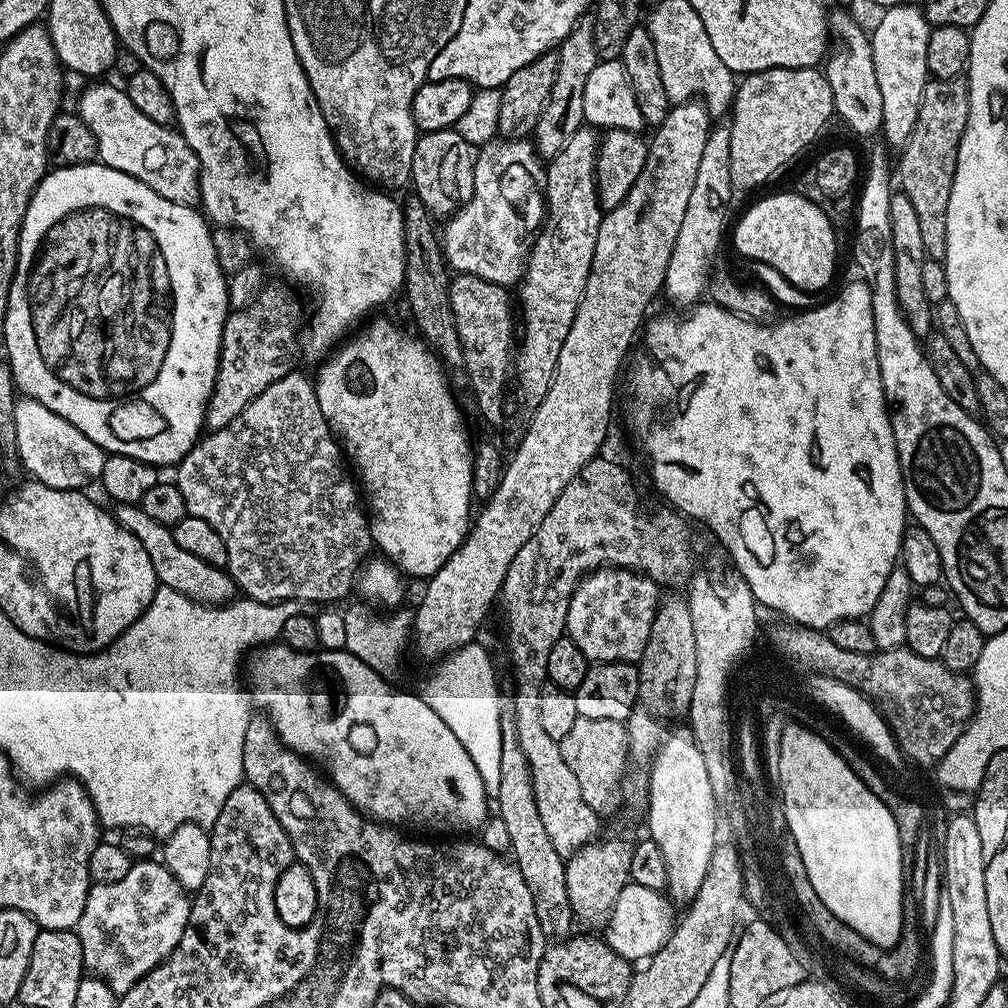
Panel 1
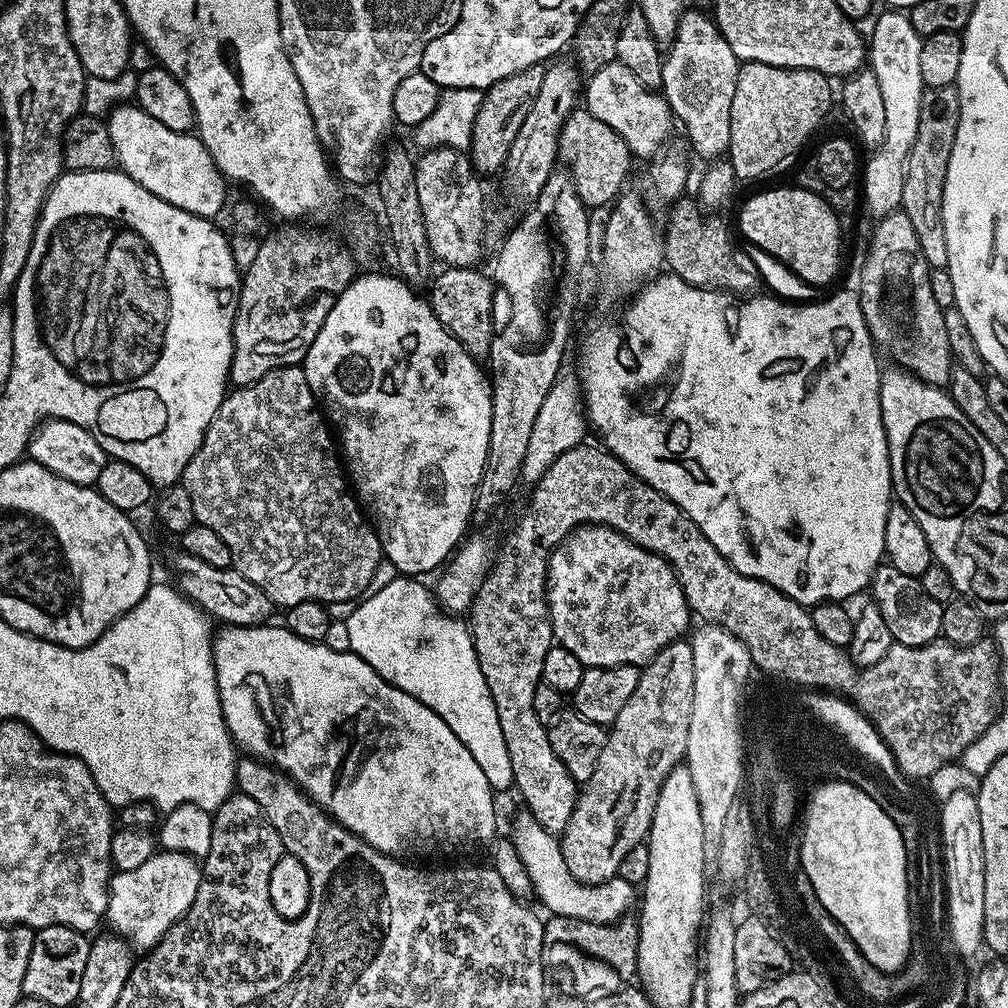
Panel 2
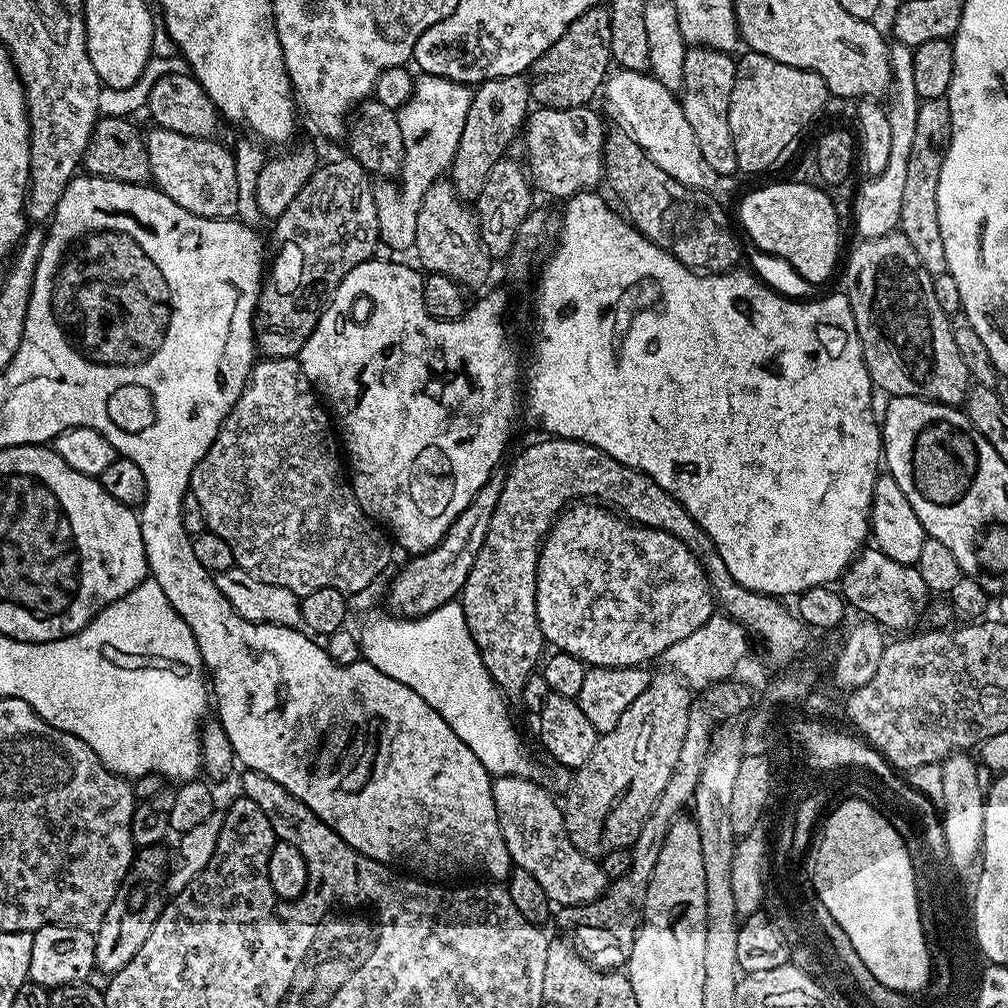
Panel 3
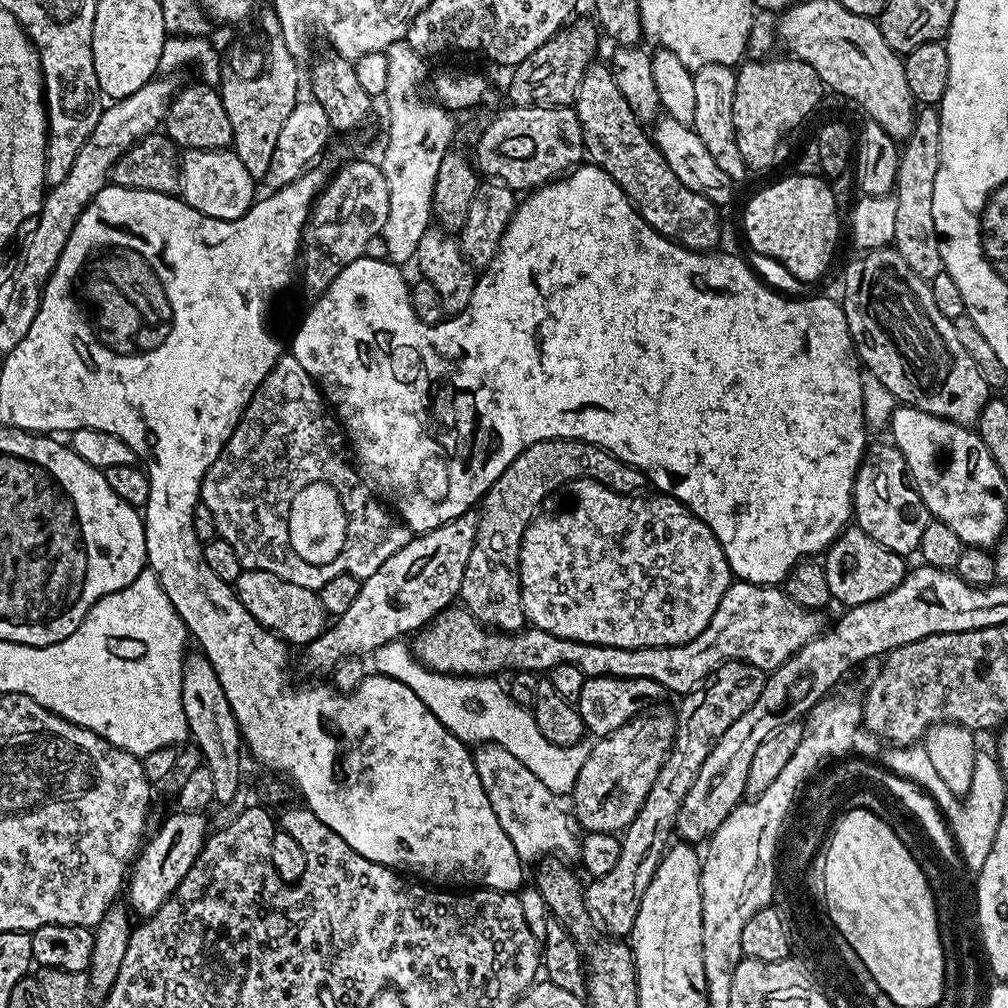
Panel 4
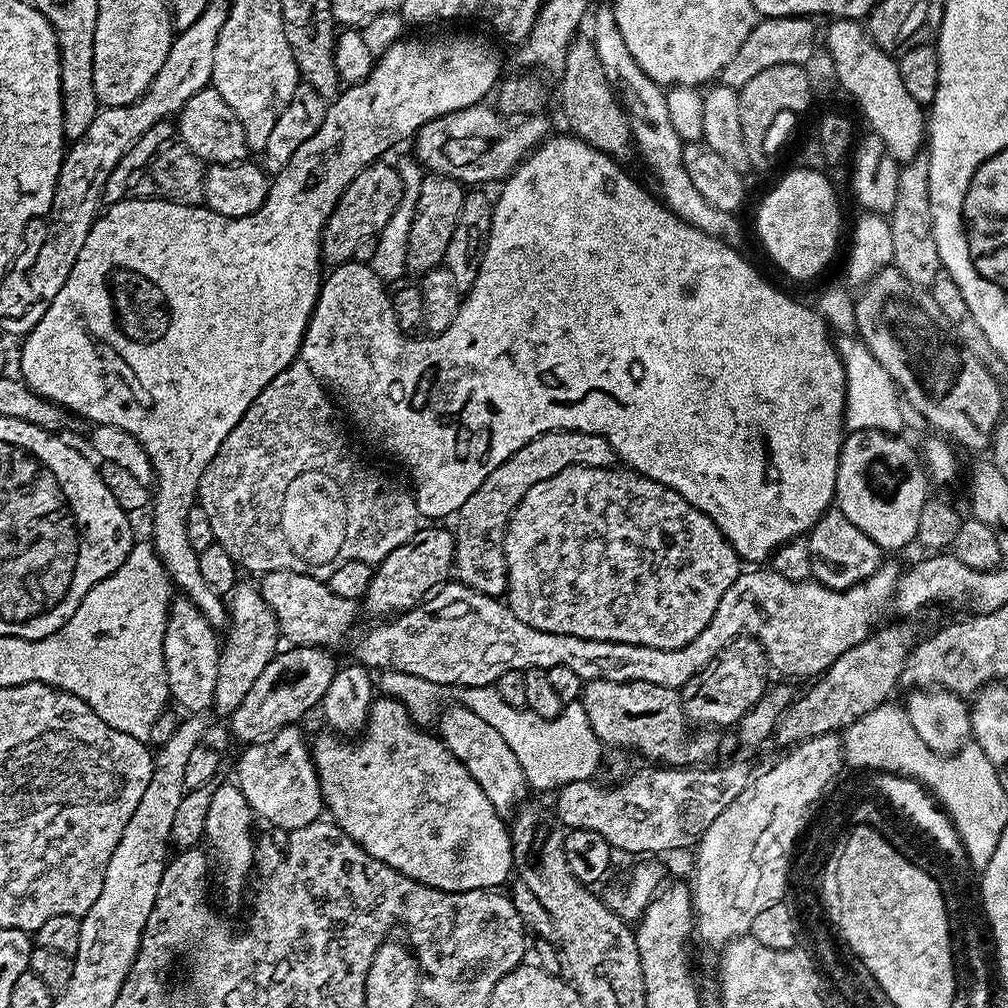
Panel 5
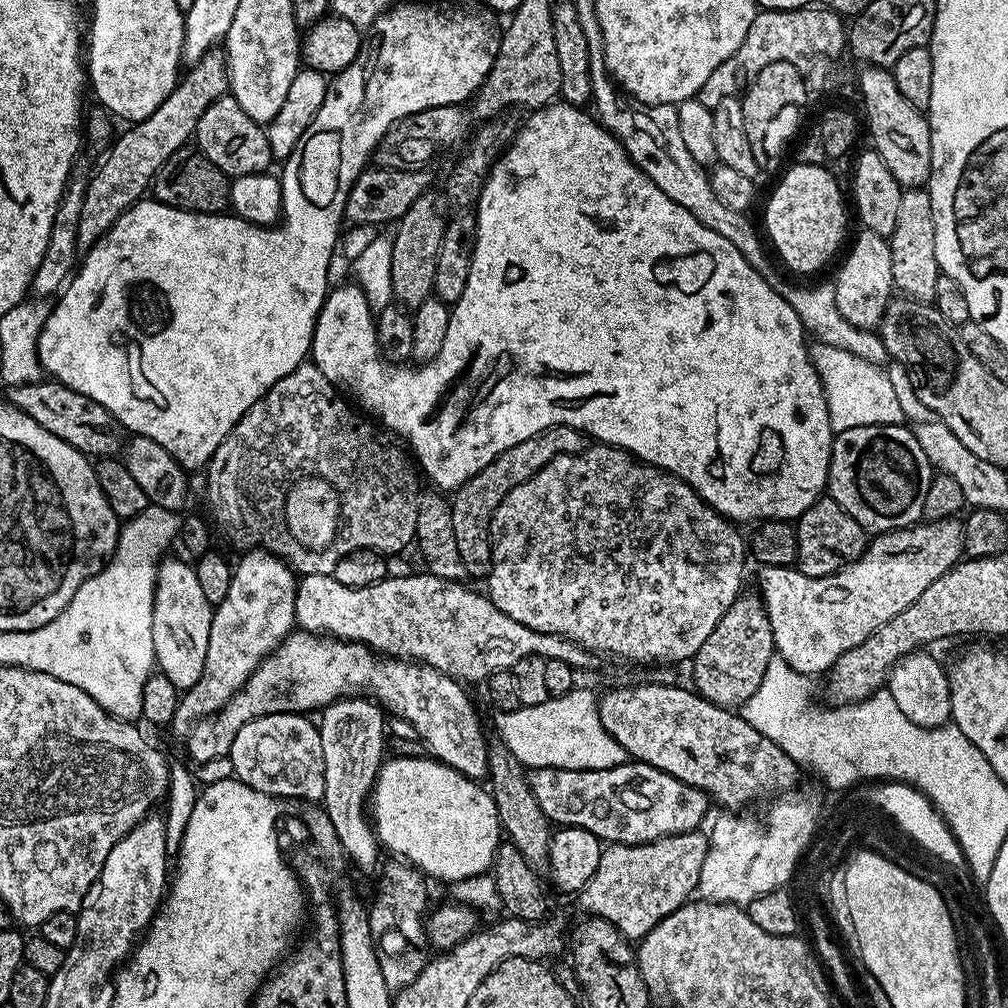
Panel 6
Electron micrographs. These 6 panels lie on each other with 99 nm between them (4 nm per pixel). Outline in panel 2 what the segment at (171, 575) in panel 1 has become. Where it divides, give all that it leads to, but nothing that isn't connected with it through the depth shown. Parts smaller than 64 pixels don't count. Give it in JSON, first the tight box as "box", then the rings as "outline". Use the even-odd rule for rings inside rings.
{"box":[172,550,274,626],"outline":[[[182,550],[177,551],[177,556],[172,560],[172,568],[176,571],[174,584],[179,591],[183,592],[201,612],[209,617],[217,616],[224,626],[260,626],[264,620],[274,611],[274,605],[270,597],[250,578],[246,578],[235,568],[219,568],[209,566],[207,562],[202,562],[202,558],[194,558]]]}

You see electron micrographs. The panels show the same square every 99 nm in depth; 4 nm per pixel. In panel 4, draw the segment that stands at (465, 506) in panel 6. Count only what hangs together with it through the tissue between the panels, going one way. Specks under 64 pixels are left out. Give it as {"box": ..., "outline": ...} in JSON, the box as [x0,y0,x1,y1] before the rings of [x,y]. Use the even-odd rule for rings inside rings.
{"box":[459,440,646,632],"outline":[[[539,440],[534,446],[521,448],[518,458],[502,470],[478,505],[478,534],[474,550],[470,550],[470,562],[466,562],[466,574],[462,574],[459,603],[485,628],[519,632],[525,627],[520,589],[522,538],[544,501],[572,480],[597,480],[610,490],[625,494],[639,493],[646,484],[644,473],[585,440]]]}

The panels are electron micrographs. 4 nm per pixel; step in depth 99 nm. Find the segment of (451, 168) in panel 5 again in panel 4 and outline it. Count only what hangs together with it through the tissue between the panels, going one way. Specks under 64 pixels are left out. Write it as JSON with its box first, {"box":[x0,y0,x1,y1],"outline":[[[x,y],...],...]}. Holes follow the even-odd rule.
{"box":[474,107,585,194],"outline":[[[505,107],[493,118],[492,124],[485,126],[484,133],[476,140],[474,167],[477,173],[500,181],[517,194],[524,194],[541,188],[550,180],[559,180],[585,159],[584,135],[575,107]]]}

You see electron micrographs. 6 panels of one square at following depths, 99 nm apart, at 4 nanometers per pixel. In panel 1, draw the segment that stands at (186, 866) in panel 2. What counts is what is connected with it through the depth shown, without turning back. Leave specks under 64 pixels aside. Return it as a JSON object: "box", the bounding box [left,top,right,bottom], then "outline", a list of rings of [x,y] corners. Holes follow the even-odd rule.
{"box":[76,861,191,996],"outline":[[[135,861],[121,882],[93,884],[88,890],[86,907],[76,927],[85,969],[105,981],[118,996],[129,992],[176,949],[188,925],[191,899],[161,861]]]}

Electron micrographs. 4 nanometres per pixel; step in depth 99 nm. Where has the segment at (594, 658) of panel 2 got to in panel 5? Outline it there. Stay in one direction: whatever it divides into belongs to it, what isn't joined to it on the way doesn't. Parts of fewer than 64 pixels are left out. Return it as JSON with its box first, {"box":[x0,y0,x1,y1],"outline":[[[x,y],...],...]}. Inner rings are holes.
{"box":[504,466,742,648],"outline":[[[570,466],[562,470],[562,474],[554,474],[554,478],[546,478],[546,482],[530,486],[530,490],[526,490],[526,498],[518,502],[506,526],[504,553],[508,571],[506,603],[515,616],[526,622],[526,626],[534,626],[534,630],[546,630],[550,634],[570,634],[578,638],[630,642],[655,648],[681,648],[694,642],[694,638],[698,638],[698,634],[706,630],[710,618],[714,618],[714,610],[718,610],[722,594],[730,590],[730,586],[740,577],[742,571],[739,554],[709,516],[702,514],[702,510],[690,506],[690,502],[686,502],[686,498],[682,498],[682,494],[678,494],[670,486],[651,480],[649,476],[633,472],[624,466],[610,468]]]}

